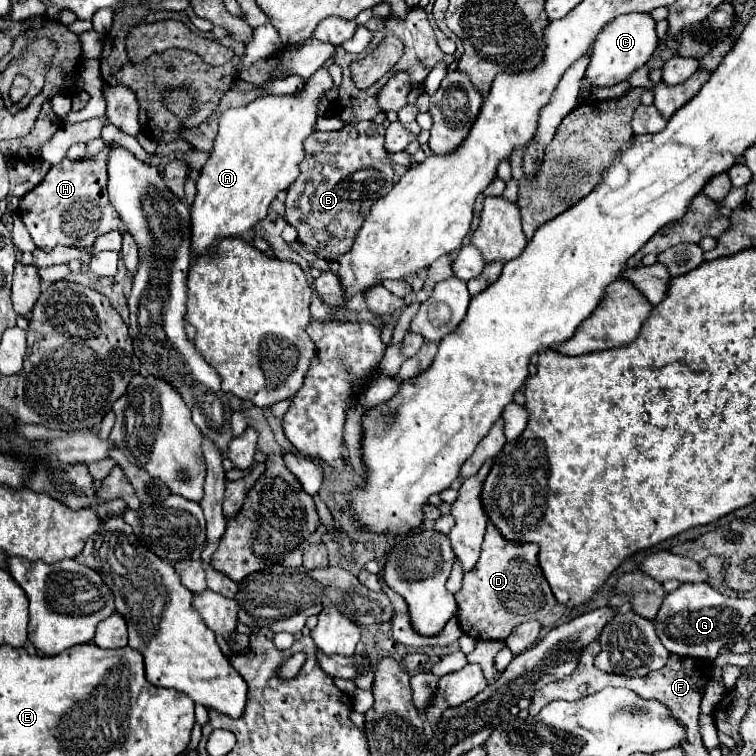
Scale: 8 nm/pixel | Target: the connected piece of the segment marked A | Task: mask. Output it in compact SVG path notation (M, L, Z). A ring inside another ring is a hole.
M320 68L320 70L306 82L306 88L304 88L302 92L298 92L298 94L292 94L292 96L266 96L266 98L258 98L258 100L250 102L248 106L226 110L226 112L220 116L220 130L218 130L218 134L216 134L214 150L212 150L210 158L206 160L206 164L204 164L202 170L200 170L200 178L196 180L196 196L194 196L194 202L192 202L192 206L190 206L190 230L192 230L192 236L190 236L192 242L190 242L190 246L192 246L194 256L202 256L202 254L212 256L214 250L216 250L216 244L218 244L220 240L230 238L230 236L240 236L242 232L248 232L248 230L254 228L260 220L266 218L268 206L270 206L270 202L276 198L276 194L278 194L280 190L286 190L286 188L292 184L292 180L298 178L298 162L300 162L302 156L304 156L304 140L314 132L314 124L316 124L316 116L318 116L318 114L316 114L318 100L320 100L330 88L332 88L332 78L330 78L330 74L328 74L326 68Z

